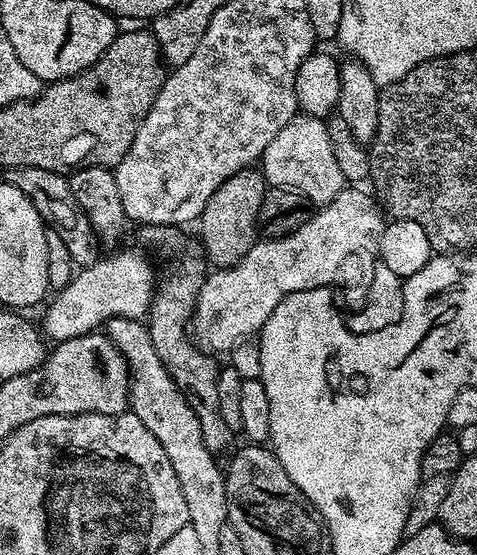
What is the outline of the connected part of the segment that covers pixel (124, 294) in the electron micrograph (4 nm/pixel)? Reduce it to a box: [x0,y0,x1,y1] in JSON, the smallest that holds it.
[41,252,157,342]

